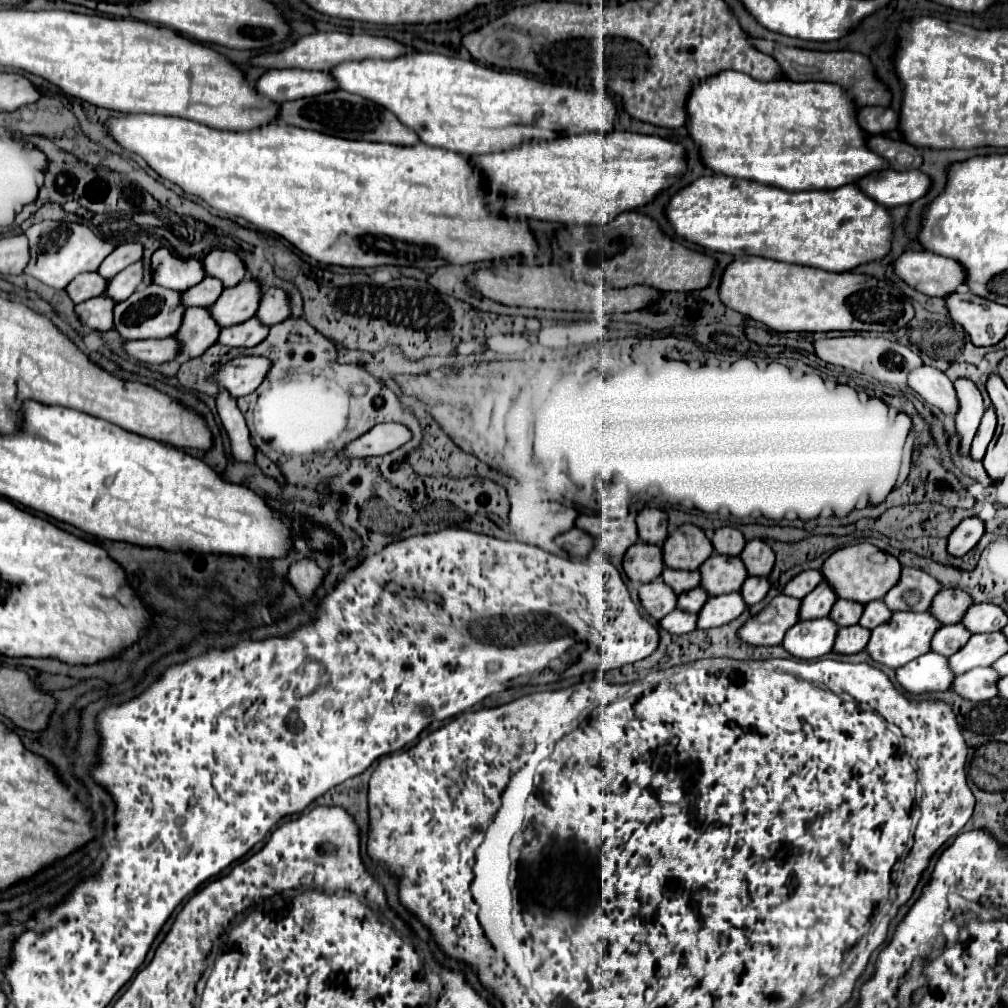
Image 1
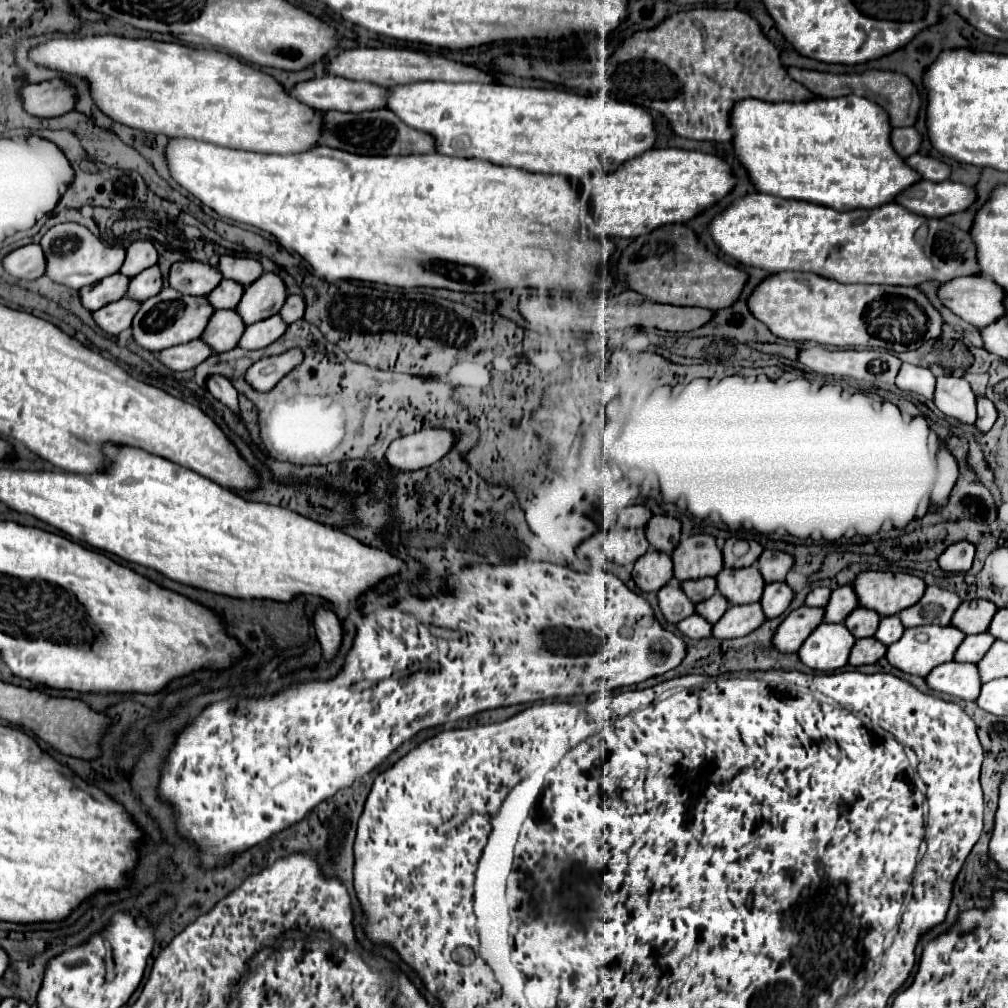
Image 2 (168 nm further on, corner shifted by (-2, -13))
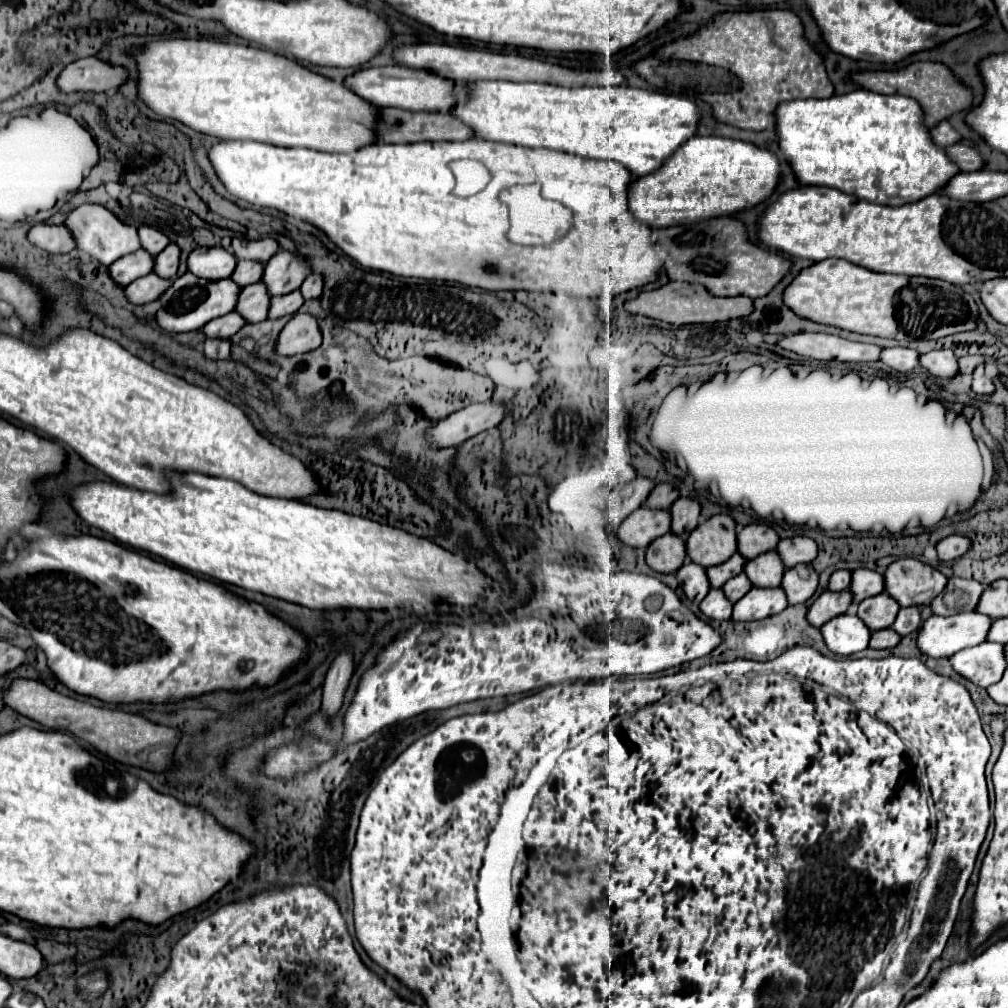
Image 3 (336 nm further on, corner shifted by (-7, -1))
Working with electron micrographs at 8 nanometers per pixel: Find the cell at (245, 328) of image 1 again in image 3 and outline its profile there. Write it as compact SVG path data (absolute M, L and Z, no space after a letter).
M299 290L287 294L287 296L275 296L271 298L271 310L269 310L269 320L277 320L283 316L293 316L297 310L303 306L303 296Z

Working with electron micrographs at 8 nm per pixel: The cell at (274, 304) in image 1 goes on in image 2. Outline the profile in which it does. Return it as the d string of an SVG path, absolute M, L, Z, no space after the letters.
M292 294L292 296L288 296L284 308L280 310L280 316L284 318L286 324L292 324L292 322L296 322L296 320L300 320L304 316L304 310L306 310L304 298L298 296L298 294Z

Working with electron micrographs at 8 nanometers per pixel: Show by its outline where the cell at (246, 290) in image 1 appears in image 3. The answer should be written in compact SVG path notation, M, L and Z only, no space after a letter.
M277 252L263 270L261 282L267 286L267 294L283 296L301 286L305 280L305 266L291 252Z

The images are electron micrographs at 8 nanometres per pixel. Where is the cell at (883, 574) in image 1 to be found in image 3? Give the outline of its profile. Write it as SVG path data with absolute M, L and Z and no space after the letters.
M913 558L895 560L885 570L885 592L899 602L899 606L929 604L943 588L947 578Z

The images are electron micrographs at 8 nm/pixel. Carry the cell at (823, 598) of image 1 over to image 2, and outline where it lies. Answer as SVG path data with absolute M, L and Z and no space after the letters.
M840 586L832 592L832 598L826 606L824 622L844 622L846 616L858 608L858 598L854 586Z

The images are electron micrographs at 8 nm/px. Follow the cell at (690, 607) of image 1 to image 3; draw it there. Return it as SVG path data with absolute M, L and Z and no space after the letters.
M739 574L739 576L731 578L731 580L727 580L727 582L721 586L721 590L723 590L723 594L727 594L727 598L735 604L739 598L743 598L743 596L751 590L751 582L747 580L745 574Z

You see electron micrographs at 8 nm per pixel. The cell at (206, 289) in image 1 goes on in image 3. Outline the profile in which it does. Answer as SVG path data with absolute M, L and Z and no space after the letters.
M239 260L235 272L231 274L231 280L233 280L237 286L243 288L243 286L249 286L249 284L259 282L259 280L261 280L261 274L263 274L263 264L261 264L261 262Z

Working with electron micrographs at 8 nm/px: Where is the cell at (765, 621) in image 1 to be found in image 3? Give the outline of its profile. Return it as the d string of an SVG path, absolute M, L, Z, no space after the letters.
M825 590L813 604L811 608L807 610L807 622L815 628L823 626L827 620L839 616L839 614L845 614L851 606L851 592L849 590L843 590L843 592L829 592Z

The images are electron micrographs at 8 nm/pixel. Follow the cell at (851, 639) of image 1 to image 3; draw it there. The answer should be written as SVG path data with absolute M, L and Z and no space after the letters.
M891 628L877 630L877 632L871 634L869 648L893 648L899 640L901 640L901 636L895 630L891 630Z

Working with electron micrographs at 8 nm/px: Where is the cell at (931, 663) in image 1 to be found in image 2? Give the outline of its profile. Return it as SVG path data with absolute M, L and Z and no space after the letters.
M946 662L942 666L936 666L926 676L926 682L932 690L946 692L962 700L976 700L982 688L978 664L968 662Z

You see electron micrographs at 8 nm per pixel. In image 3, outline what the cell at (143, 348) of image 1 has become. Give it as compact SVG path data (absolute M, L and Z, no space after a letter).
M229 312L225 316L219 316L211 322L207 322L199 332L205 336L205 338L231 338L241 326L245 324L245 320L237 314L237 312Z

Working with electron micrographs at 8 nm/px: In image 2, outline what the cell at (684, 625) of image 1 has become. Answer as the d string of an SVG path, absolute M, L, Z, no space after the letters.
M692 614L692 616L684 618L678 624L678 628L684 636L690 636L690 638L708 638L708 636L712 636L712 624L706 618L702 618L700 614Z

